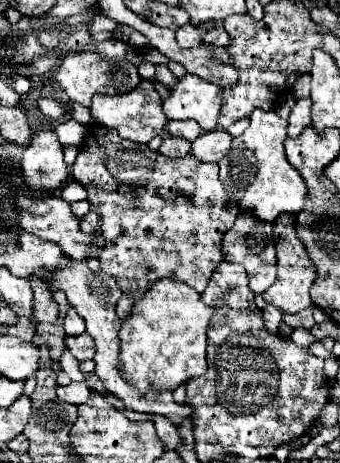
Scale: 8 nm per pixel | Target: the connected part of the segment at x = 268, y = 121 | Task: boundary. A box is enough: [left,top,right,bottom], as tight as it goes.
[219,109,307,221]

